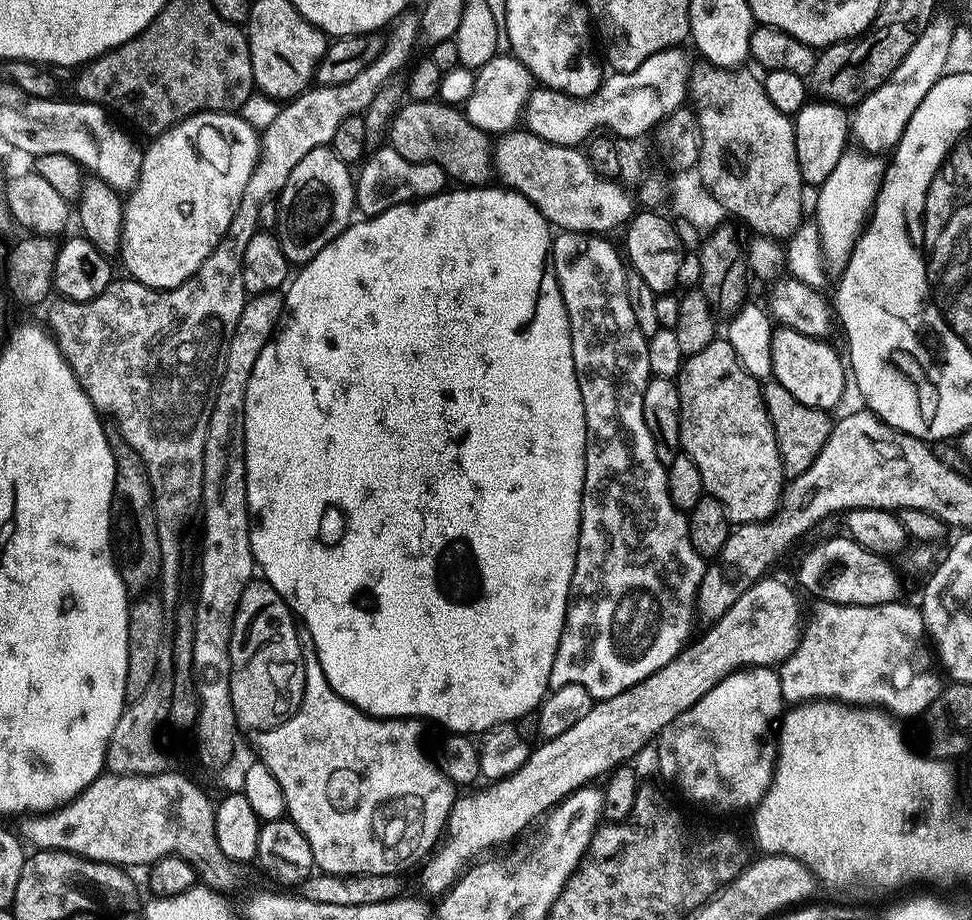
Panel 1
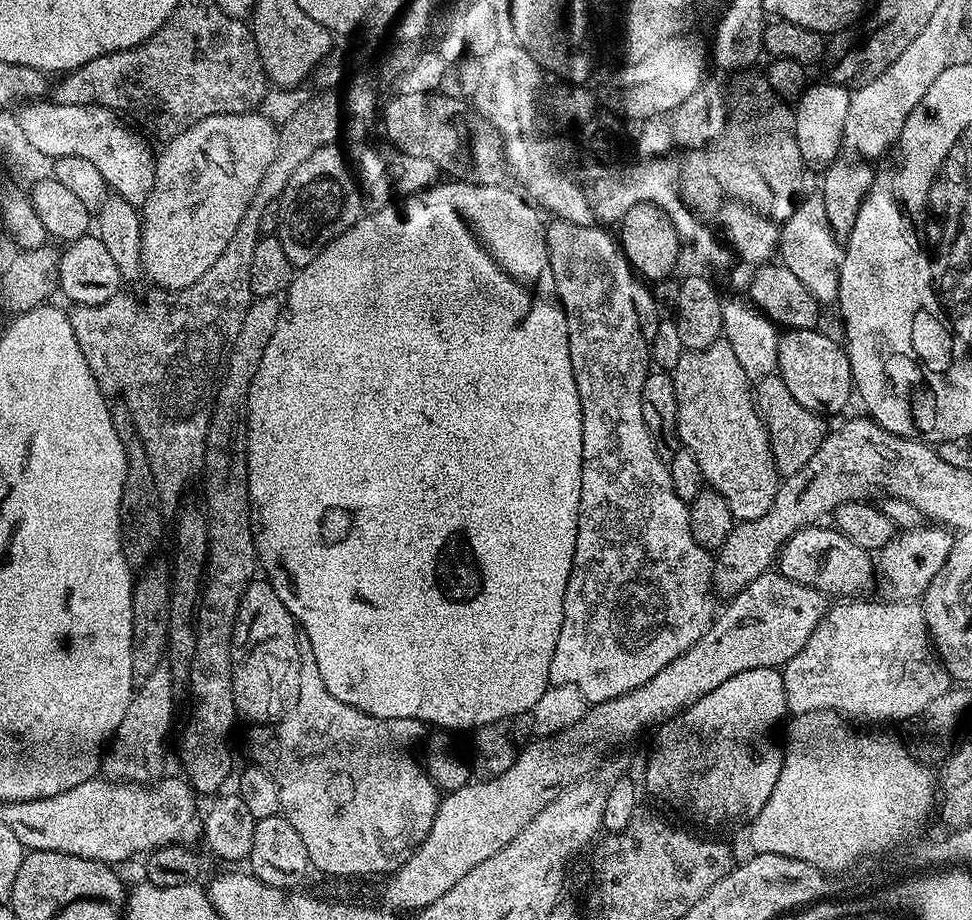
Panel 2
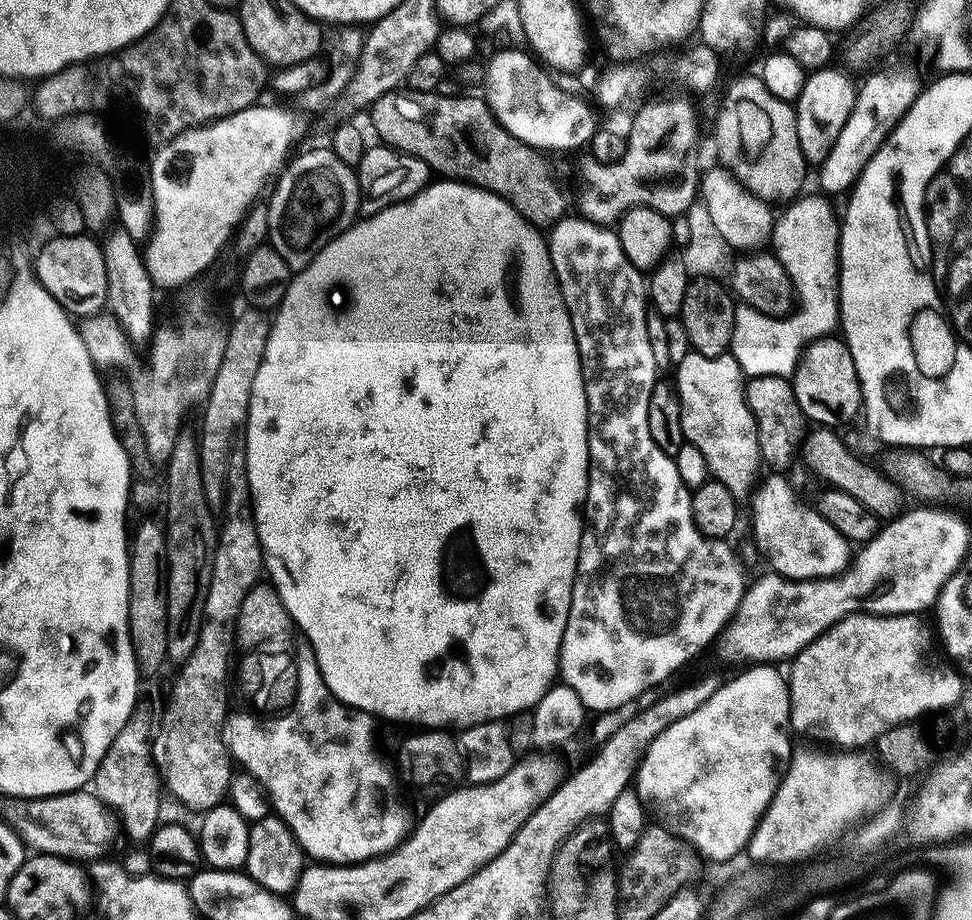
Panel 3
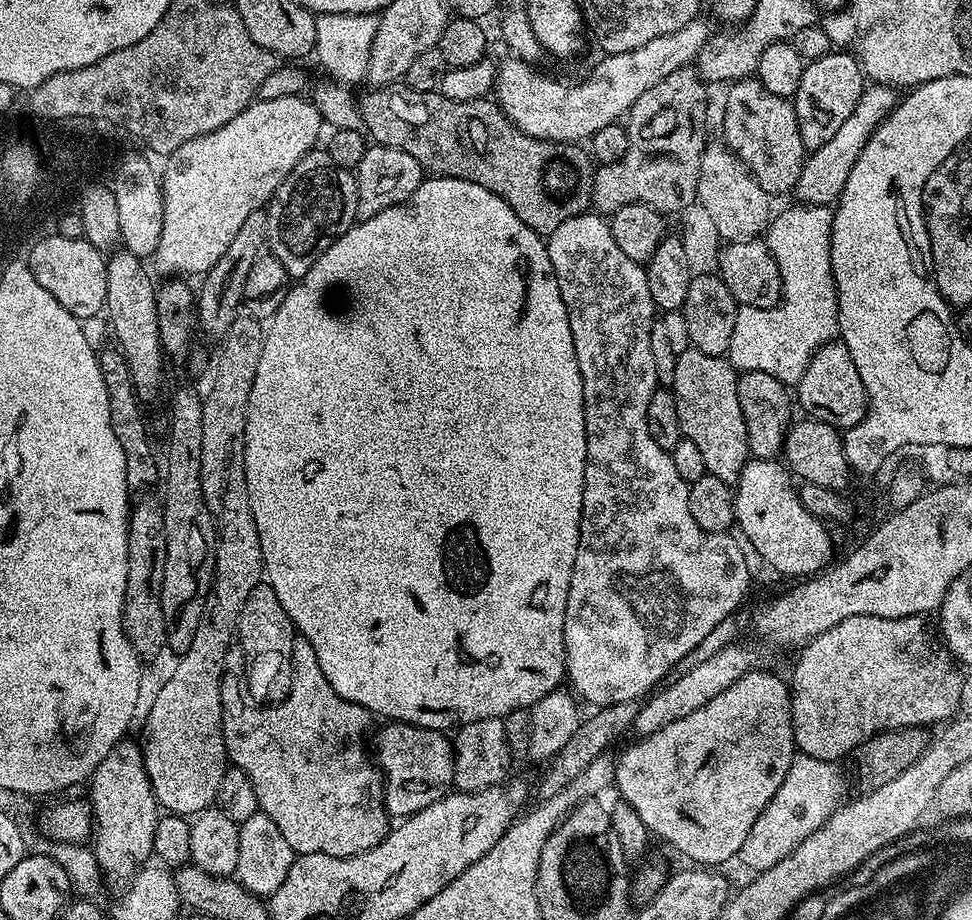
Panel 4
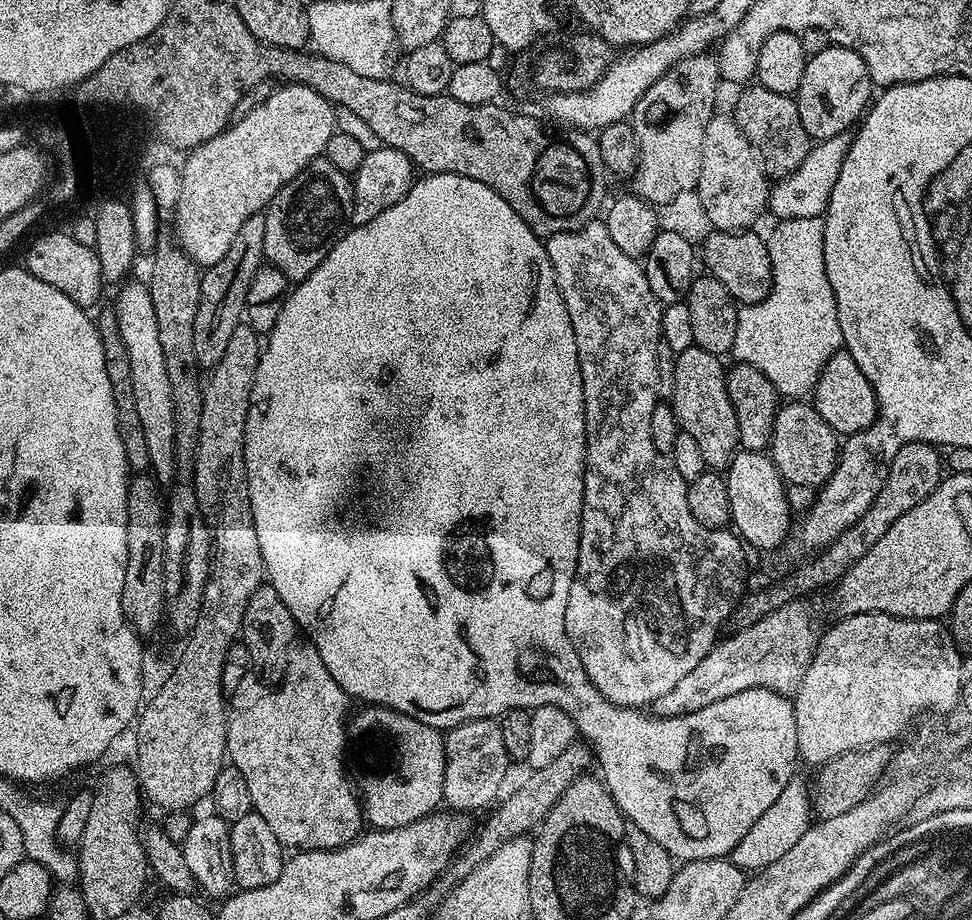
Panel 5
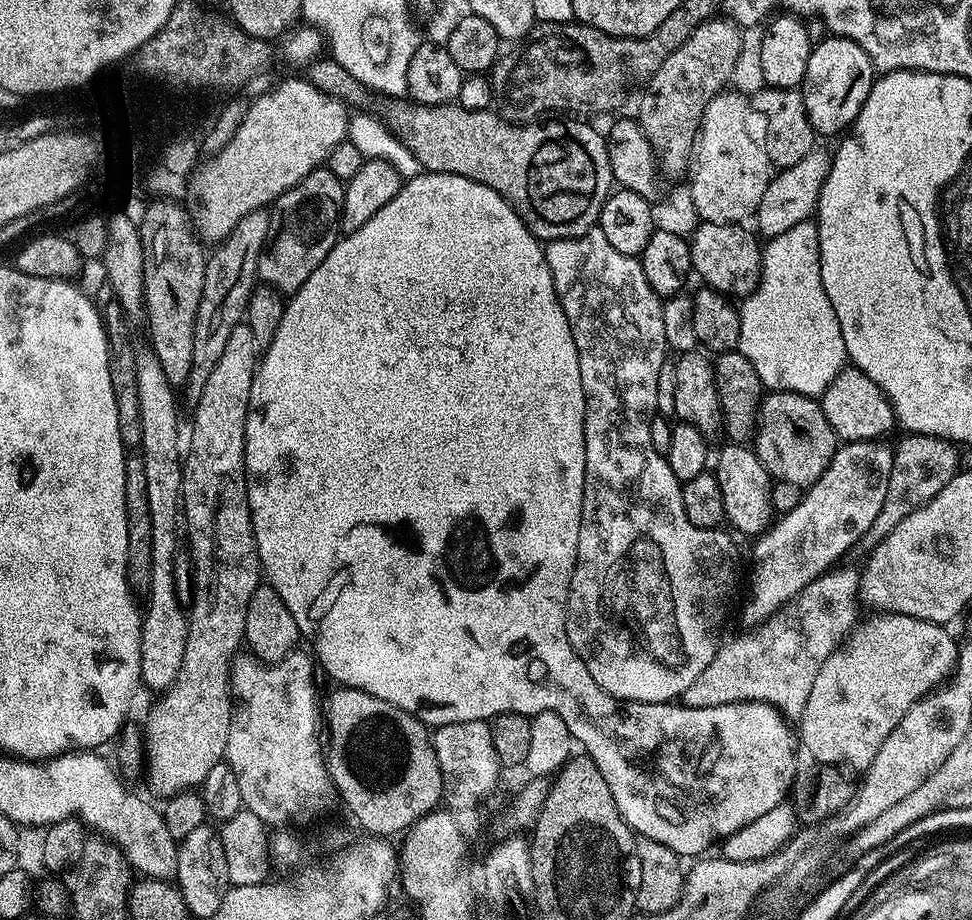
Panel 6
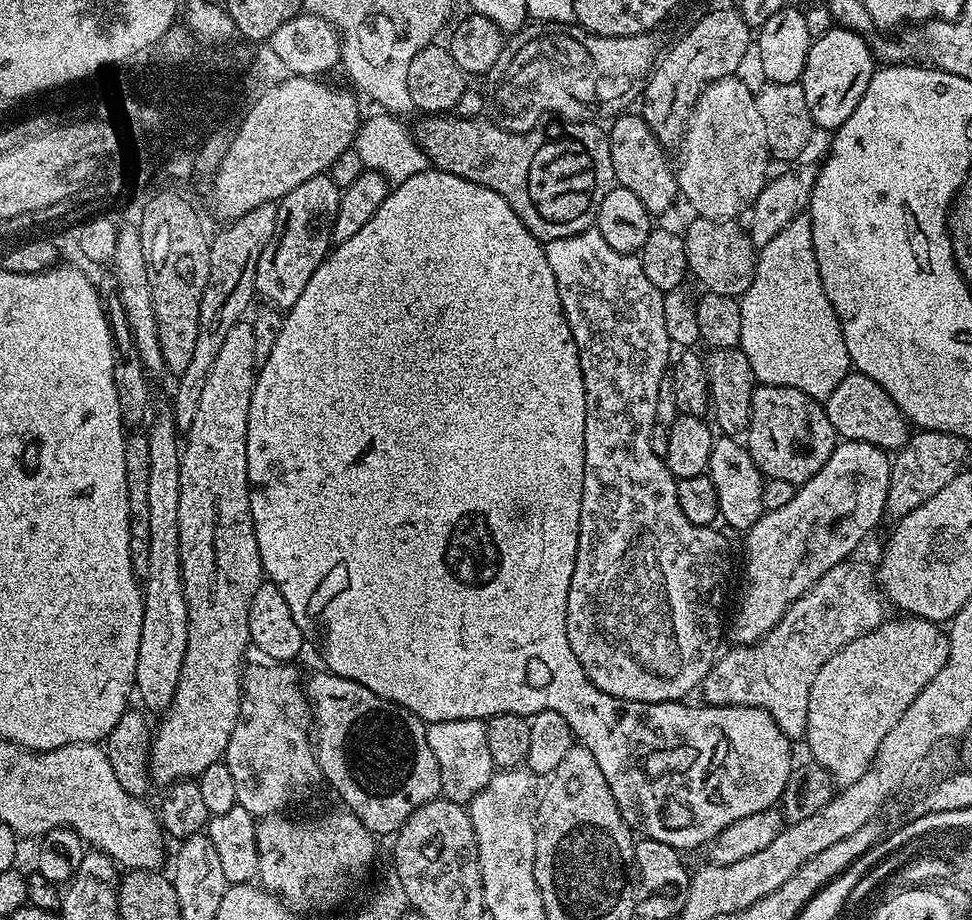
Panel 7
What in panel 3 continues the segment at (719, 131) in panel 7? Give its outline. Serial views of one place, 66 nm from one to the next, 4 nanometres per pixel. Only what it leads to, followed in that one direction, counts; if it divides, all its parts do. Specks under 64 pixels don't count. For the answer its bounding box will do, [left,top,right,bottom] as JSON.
[698,167,774,254]

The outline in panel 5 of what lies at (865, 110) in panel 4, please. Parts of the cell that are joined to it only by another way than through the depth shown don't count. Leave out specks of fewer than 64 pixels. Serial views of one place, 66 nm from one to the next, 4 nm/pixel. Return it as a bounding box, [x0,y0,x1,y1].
[769,133,851,221]

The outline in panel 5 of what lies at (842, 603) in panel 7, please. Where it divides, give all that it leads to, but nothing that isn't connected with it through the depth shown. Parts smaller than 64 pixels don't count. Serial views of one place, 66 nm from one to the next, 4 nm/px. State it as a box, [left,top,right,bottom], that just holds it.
[651,598,822,716]

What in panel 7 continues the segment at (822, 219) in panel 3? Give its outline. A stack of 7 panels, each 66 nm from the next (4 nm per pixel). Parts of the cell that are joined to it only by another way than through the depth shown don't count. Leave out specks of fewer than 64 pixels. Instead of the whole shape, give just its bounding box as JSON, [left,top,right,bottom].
[739,214,850,402]

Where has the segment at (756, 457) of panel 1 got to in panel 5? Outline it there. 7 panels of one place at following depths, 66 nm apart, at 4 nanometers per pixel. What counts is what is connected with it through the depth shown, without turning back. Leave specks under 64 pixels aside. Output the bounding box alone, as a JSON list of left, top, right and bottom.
[670,347,740,470]

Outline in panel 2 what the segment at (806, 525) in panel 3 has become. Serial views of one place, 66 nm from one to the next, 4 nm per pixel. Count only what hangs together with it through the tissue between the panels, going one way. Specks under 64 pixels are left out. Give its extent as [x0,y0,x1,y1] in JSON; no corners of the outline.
[778,526,874,598]

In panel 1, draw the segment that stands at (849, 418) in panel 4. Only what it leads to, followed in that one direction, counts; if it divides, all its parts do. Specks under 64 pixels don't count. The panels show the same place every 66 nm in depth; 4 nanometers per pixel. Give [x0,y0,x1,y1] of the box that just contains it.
[772,327,846,410]

